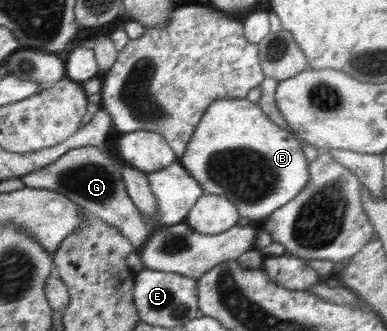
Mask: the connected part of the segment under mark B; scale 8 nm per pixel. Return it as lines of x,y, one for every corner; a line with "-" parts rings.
225,98
211,103
210,108
201,116
178,162
197,180
205,193
224,196
231,204
235,204
241,218
249,218
251,223
259,226
277,208
295,198
309,180
309,161
303,154
299,140
290,131
275,124
257,103
247,98

